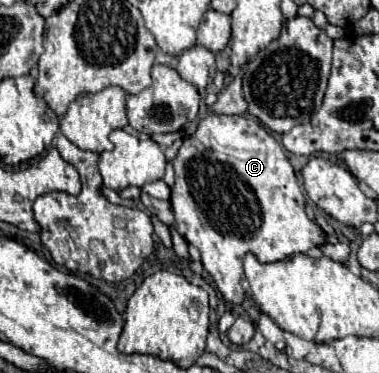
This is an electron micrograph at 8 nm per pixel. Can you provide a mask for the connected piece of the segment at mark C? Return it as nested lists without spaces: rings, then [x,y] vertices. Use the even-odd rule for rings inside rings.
[[[215,113],[207,115],[199,123],[197,131],[193,135],[185,137],[177,157],[173,159],[173,169],[175,169],[175,187],[171,191],[171,209],[175,213],[177,231],[185,237],[187,243],[191,243],[191,245],[195,245],[199,249],[201,263],[207,269],[207,273],[213,277],[213,283],[215,283],[215,287],[217,287],[217,291],[219,291],[219,295],[221,295],[221,299],[225,303],[241,305],[247,299],[247,293],[241,287],[241,267],[243,267],[243,257],[247,253],[253,253],[259,263],[273,263],[273,261],[283,261],[283,259],[287,259],[287,257],[291,257],[295,253],[307,253],[311,247],[319,247],[319,245],[323,245],[327,241],[323,229],[317,223],[311,223],[311,219],[305,213],[305,195],[303,195],[303,191],[301,191],[301,187],[299,187],[299,183],[295,179],[295,171],[293,171],[293,167],[291,167],[291,163],[289,163],[289,159],[287,159],[287,155],[283,151],[283,145],[255,117],[249,117],[249,115],[245,115],[245,117],[239,117],[239,115],[215,115]]]

